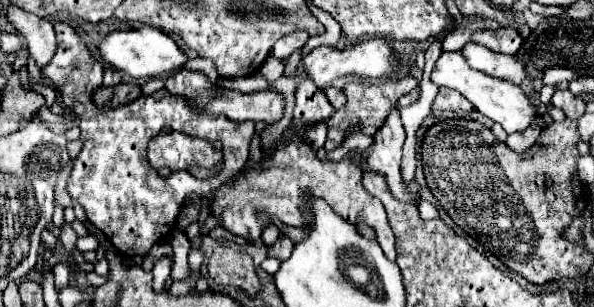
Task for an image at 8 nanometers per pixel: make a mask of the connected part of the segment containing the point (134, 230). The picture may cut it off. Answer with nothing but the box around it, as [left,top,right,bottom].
[42,21,256,259]

